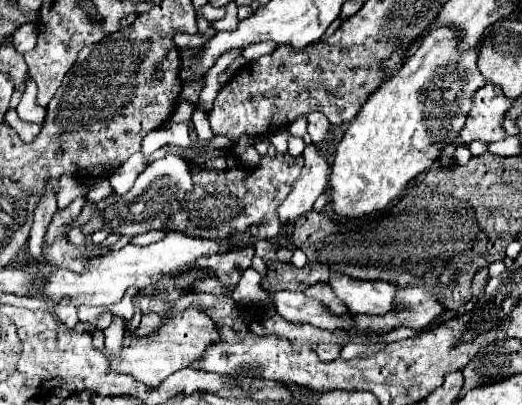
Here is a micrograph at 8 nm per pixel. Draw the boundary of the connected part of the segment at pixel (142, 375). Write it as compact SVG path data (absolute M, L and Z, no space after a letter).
M190 305L174 317L164 317L160 327L152 335L134 337L126 333L120 357L110 357L110 369L118 373L128 373L150 387L158 387L168 375L176 373L178 369L192 367L194 361L202 357L206 345L214 341L218 341L218 329L210 323L210 317L206 317L204 311L198 311Z

